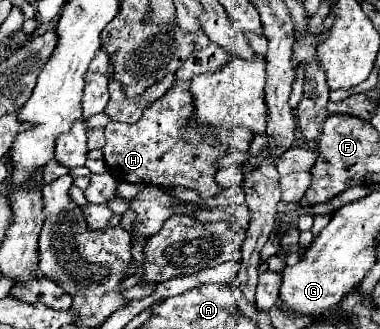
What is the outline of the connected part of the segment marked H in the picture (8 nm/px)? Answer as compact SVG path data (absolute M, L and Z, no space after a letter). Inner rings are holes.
M175 80L171 90L161 96L161 100L149 104L135 124L109 122L105 126L107 144L103 146L103 160L119 182L151 184L161 188L183 186L195 190L203 200L213 198L223 190L215 182L219 158L225 158L233 150L249 152L253 134L243 128L237 128L237 132L235 128L225 128L225 132L217 132L217 140L221 140L221 144L209 144L209 140L205 140L205 144L189 144L187 140L181 140L181 128L189 124L189 116L193 114L193 96L185 94L187 90L189 82Z

